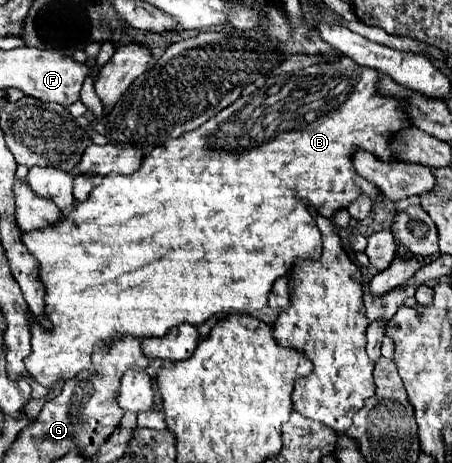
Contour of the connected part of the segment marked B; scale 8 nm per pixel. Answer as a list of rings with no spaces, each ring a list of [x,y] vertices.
[[[343,57],[341,61],[335,63],[319,63],[305,69],[297,69],[293,73],[277,75],[269,79],[261,87],[261,91],[239,97],[233,105],[225,107],[221,113],[211,117],[205,125],[197,127],[195,131],[189,131],[179,139],[169,139],[163,145],[157,145],[149,155],[143,157],[141,169],[137,169],[137,173],[131,175],[111,173],[109,177],[101,177],[95,189],[89,193],[89,197],[85,201],[77,201],[71,209],[67,209],[67,215],[63,215],[57,223],[45,229],[21,233],[21,241],[25,243],[29,253],[37,259],[39,281],[45,287],[45,311],[41,317],[53,325],[51,329],[45,329],[39,323],[39,317],[35,317],[31,311],[25,313],[27,321],[31,323],[31,335],[33,335],[33,351],[29,357],[25,357],[25,367],[29,371],[29,377],[39,381],[47,389],[53,389],[57,383],[73,379],[83,369],[95,373],[91,365],[91,353],[97,343],[113,343],[121,337],[137,337],[137,339],[165,337],[169,329],[181,323],[201,325],[203,321],[207,321],[217,313],[255,313],[261,307],[265,307],[271,285],[279,277],[289,273],[295,259],[317,259],[321,255],[321,233],[315,221],[311,219],[307,205],[313,205],[325,217],[333,217],[335,211],[347,207],[361,191],[373,197],[377,197],[379,193],[379,189],[373,183],[365,181],[355,173],[351,163],[353,149],[361,147],[389,161],[391,157],[395,157],[387,147],[389,137],[401,127],[407,127],[409,123],[405,119],[405,113],[397,109],[395,97],[377,95],[375,81],[377,81],[377,73],[373,69],[353,63],[349,57]]]

